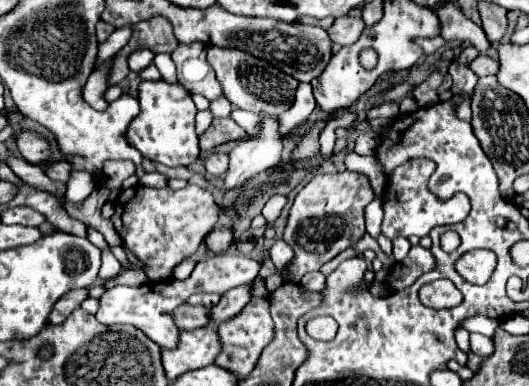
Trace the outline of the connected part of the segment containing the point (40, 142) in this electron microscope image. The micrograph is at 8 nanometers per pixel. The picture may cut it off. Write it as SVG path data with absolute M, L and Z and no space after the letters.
M23 131L17 135L17 147L21 151L21 155L31 161L31 163L39 163L39 161L49 161L49 145L47 141L33 133L33 131Z

